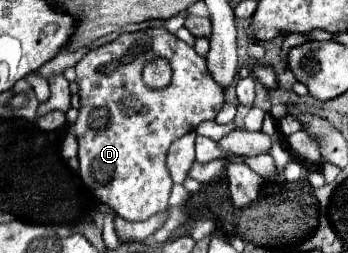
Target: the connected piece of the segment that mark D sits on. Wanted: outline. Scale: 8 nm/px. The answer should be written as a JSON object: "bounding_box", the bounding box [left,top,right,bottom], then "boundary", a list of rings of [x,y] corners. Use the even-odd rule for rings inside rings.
{"bounding_box":[74,27,224,221],"boundary":[[[148,27],[136,33],[122,33],[118,39],[90,49],[76,65],[76,83],[80,95],[78,123],[74,123],[74,135],[78,139],[78,175],[86,189],[102,203],[114,209],[114,213],[126,221],[144,221],[156,211],[168,207],[172,179],[164,165],[168,147],[182,135],[194,131],[198,123],[214,119],[224,103],[224,89],[214,81],[208,71],[208,63],[194,47],[168,33],[164,27]],[[166,59],[172,67],[172,81],[168,87],[152,89],[142,79],[142,69],[154,61]]]}

